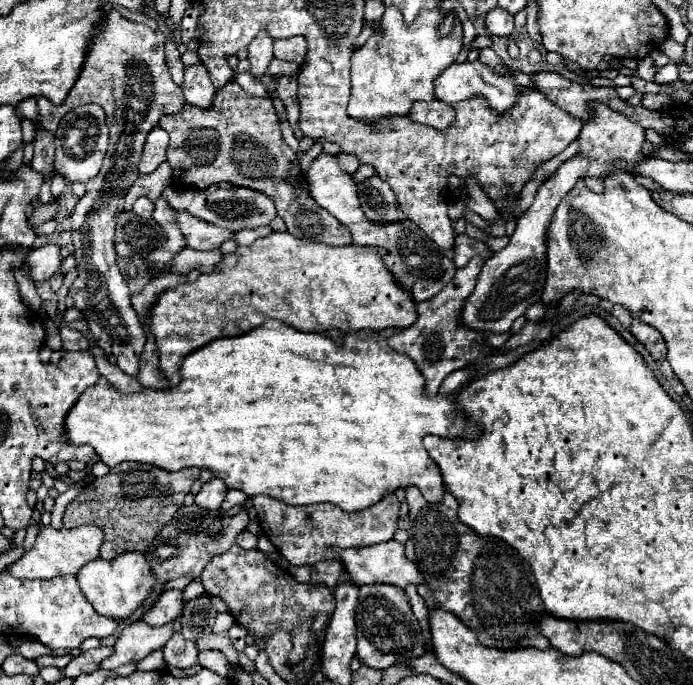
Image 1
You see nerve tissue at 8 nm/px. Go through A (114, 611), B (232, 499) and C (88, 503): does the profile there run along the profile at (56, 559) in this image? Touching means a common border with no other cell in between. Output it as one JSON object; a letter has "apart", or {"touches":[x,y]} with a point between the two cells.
{"A":{"touches":[85,563]},"B":"apart","C":{"touches":[91,524]}}

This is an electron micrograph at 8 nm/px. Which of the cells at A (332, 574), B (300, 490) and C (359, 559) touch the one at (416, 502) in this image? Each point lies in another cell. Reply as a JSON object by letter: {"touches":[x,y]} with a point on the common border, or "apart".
{"A":"apart","B":{"touches":[424,496]},"C":{"touches":[415,566]}}

